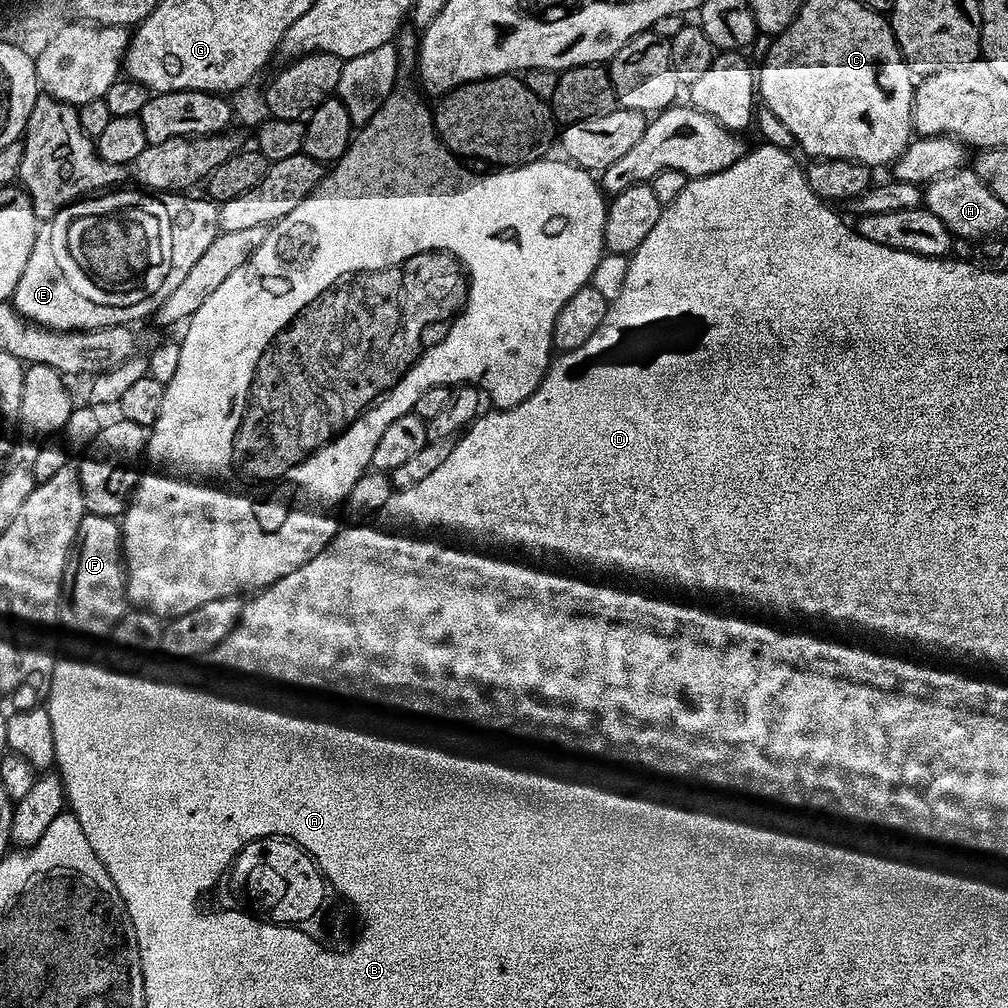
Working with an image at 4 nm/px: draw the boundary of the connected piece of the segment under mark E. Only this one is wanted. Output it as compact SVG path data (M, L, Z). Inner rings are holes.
M47 225L37 227L35 244L30 250L30 262L26 262L26 270L22 270L22 278L18 278L18 286L10 301L13 308L33 324L41 328L52 328L55 332L85 332L91 328L109 328L115 324L131 325L139 316L149 315L153 311L148 300L136 300L136 284L131 284L132 248L128 248L127 293L124 300L132 300L132 304L104 304L104 300L92 300L92 296L84 296L72 280L68 280L68 272L60 268L60 256L56 256L56 244L48 239Z

